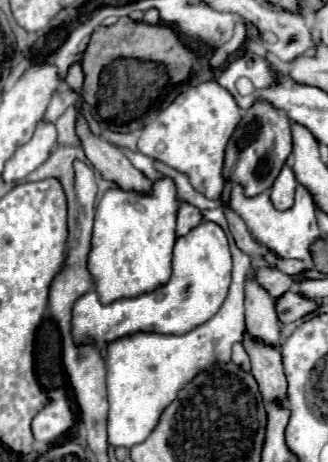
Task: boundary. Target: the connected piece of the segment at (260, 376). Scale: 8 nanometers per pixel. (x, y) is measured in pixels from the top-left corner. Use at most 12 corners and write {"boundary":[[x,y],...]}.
{"boundary":[[244,331],[264,401],[286,403],[280,349]]}

